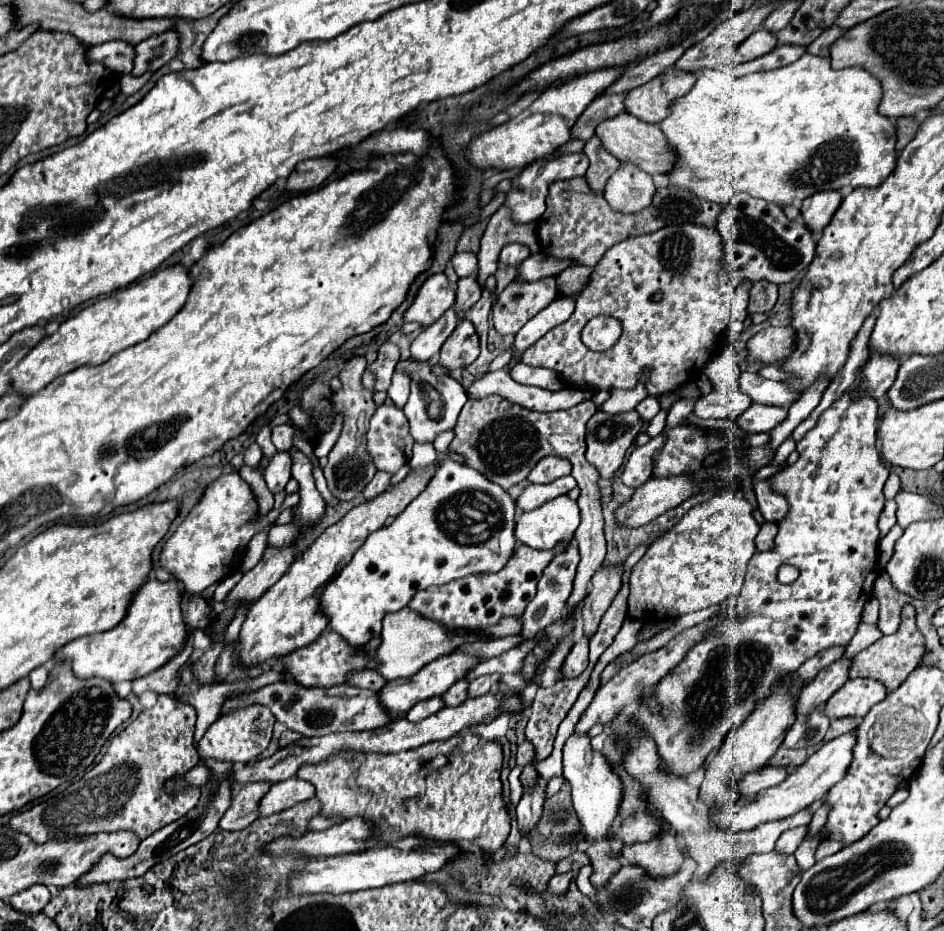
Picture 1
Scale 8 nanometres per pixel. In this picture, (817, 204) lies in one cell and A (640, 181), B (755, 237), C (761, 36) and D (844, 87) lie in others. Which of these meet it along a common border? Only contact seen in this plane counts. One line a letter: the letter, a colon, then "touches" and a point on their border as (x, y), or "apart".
A: apart
B: touches (807, 228)
C: apart
D: touches (818, 192)

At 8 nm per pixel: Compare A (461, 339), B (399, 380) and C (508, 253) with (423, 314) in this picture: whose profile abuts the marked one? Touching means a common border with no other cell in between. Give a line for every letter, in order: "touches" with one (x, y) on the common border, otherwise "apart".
A: apart
B: apart
C: apart

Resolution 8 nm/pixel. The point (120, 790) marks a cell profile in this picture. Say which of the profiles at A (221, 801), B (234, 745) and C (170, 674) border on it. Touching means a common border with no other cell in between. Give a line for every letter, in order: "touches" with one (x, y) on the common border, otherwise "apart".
A: touches (176, 820)
B: touches (198, 753)
C: touches (166, 693)

